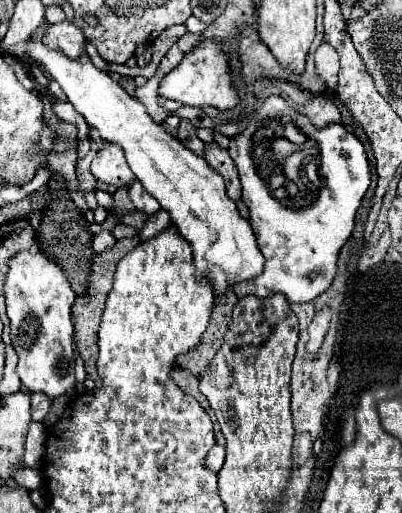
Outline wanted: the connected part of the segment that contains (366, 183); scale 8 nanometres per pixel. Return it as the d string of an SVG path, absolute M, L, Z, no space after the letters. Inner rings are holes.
M270 95L252 115L246 129L230 137L228 153L238 167L242 201L250 209L250 225L256 233L258 249L266 259L264 271L258 277L234 283L236 297L270 297L274 293L282 293L292 303L306 303L316 299L330 287L334 279L338 251L352 235L356 209L360 207L360 201L370 187L370 169L362 143L340 123L330 123L322 129L314 127L312 121L292 109L286 99L280 95ZM266 119L292 121L308 137L304 169L294 169L294 185L286 185L288 197L284 201L278 201L272 195L266 179L258 175L252 159L252 135Z

